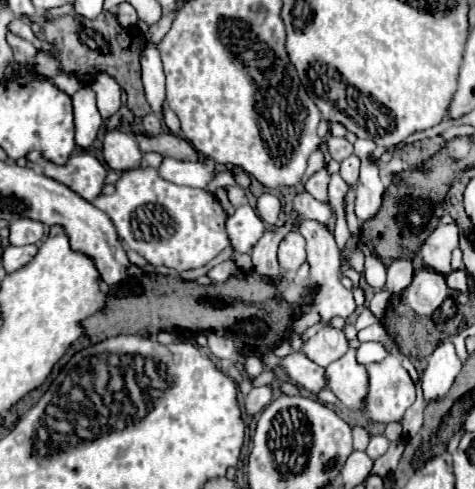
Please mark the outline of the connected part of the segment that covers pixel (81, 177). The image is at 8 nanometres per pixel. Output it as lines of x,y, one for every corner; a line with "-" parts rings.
29,151
27,159
43,169
43,173
63,185
67,185
71,191
81,195
85,201
93,201
105,181
105,167
87,151
73,153
65,165
55,165
51,161
45,161
41,151

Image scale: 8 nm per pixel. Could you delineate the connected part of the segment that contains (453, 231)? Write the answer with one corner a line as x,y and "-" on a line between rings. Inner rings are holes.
437,225
431,235
423,241
423,245
419,247
417,255
423,259
423,263
427,267
431,267
433,271
441,273
441,275
449,275
451,273
451,251
457,245
457,225
-
449,233
449,235
443,235

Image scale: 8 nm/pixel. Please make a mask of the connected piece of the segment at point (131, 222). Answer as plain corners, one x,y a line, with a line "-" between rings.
137,167
137,169
123,171
119,181
115,183
115,191
111,195
99,195
93,201
93,205
109,215
109,219
117,227
119,237
123,239
123,243
129,249
137,251
151,265
165,265
179,273
207,265
231,243
227,229
225,229
227,213
221,207
221,203
217,201
217,197
205,189
175,185
175,183
163,179
159,175
159,169
155,169
155,167
145,167
145,169

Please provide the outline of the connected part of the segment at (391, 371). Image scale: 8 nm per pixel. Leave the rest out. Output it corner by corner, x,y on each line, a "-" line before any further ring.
387,355
383,361
367,365
367,371
369,371
369,407
367,407
367,415
373,421
379,421
379,423
401,421
405,411
415,401
415,383
413,383
409,371
401,365
401,361
397,361
395,355

